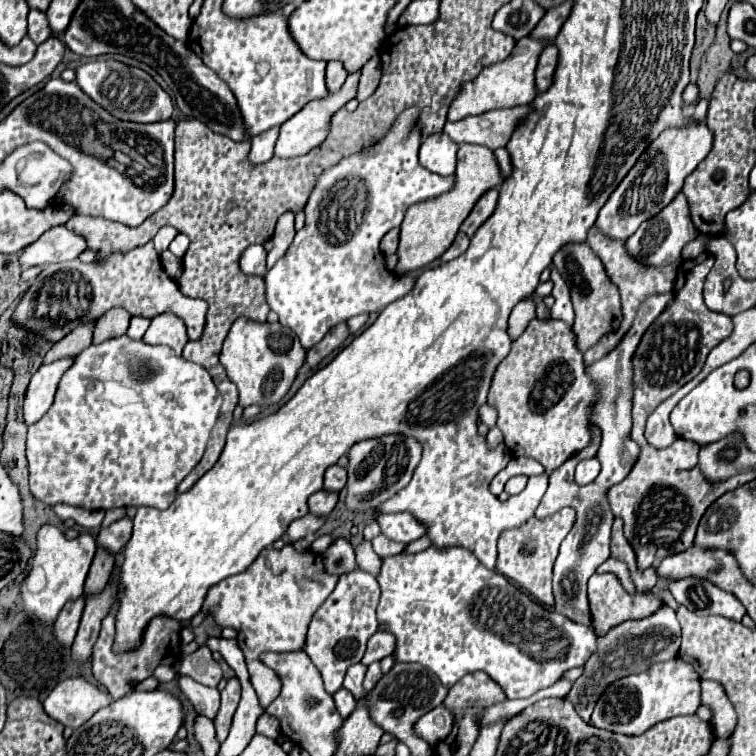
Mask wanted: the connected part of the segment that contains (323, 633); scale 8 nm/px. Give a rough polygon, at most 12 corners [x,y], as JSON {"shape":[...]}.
{"shape":[[340,576],[306,652],[330,694],[378,630],[378,580]]}

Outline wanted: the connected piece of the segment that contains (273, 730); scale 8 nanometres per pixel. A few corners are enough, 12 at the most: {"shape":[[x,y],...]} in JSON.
{"shape":[[264,712],[256,722],[256,734],[278,736],[278,720]]}

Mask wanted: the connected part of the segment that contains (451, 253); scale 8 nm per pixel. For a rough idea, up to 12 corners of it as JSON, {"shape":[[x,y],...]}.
{"shape":[[458,232],[452,246],[440,256],[442,262],[466,252],[470,238]]}

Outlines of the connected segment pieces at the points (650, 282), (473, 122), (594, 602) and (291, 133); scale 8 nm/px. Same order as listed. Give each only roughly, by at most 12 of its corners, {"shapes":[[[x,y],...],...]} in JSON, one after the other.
{"shapes":[[[596,226],[588,246],[620,290],[624,320],[584,354],[592,366],[632,328],[640,304],[674,290],[676,268],[644,268]],[[530,106],[446,122],[456,142],[506,146]],[[594,574],[588,600],[600,634],[662,606],[648,592],[628,594],[616,574]],[[360,72],[282,124],[274,156],[296,158],[328,134],[332,114],[356,96]]]}

